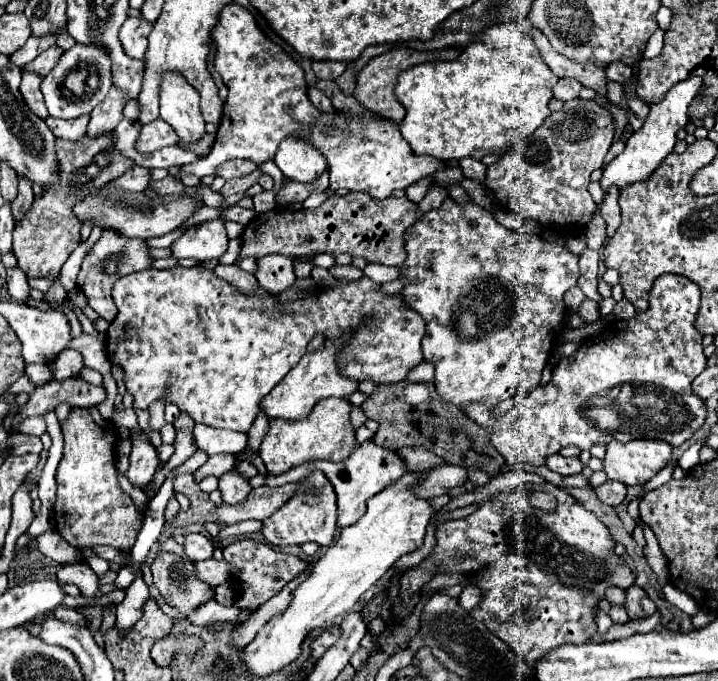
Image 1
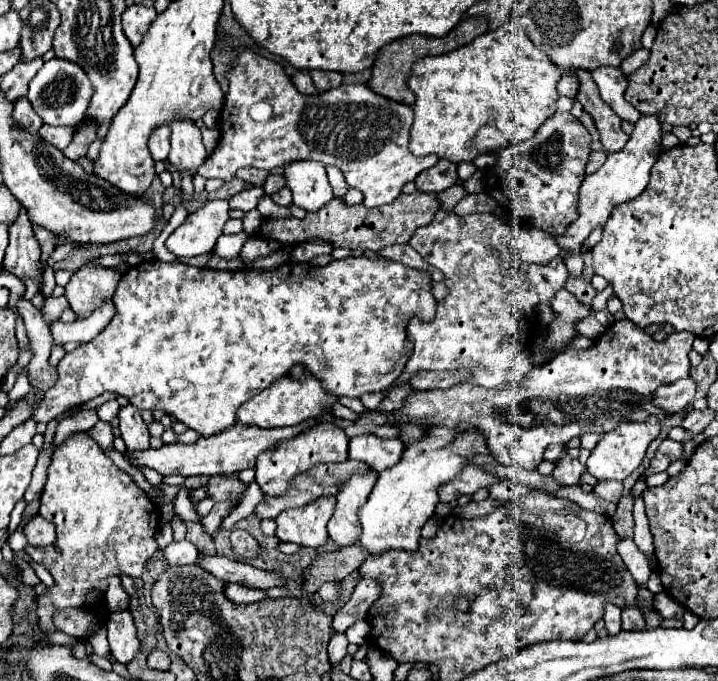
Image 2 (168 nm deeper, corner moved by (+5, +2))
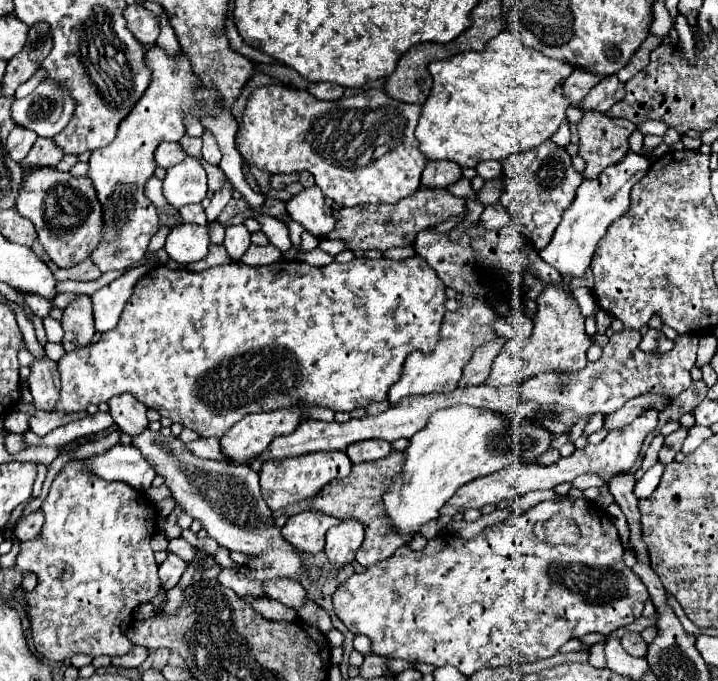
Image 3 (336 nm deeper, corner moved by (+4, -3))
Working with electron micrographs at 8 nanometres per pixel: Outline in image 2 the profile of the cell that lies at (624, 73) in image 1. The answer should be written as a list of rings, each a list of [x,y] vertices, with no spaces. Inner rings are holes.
[[[598,67],[592,73],[594,81],[600,85],[600,95],[602,99],[622,117],[632,117],[632,115],[640,115],[638,109],[634,109],[630,103],[626,103],[624,99],[624,91],[626,91],[626,75],[618,69],[618,67]]]

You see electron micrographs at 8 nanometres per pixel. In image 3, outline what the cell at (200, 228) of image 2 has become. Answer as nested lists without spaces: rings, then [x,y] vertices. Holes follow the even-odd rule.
[[[181,224],[171,230],[165,242],[165,250],[177,264],[197,262],[207,256],[209,248],[209,226]]]

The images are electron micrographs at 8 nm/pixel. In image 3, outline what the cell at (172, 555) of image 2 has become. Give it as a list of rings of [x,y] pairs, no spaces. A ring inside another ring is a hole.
[[[175,554],[167,556],[167,560],[159,566],[159,578],[161,578],[163,592],[167,592],[171,586],[175,586],[179,582],[185,568],[187,568],[187,564],[179,556],[175,556]]]

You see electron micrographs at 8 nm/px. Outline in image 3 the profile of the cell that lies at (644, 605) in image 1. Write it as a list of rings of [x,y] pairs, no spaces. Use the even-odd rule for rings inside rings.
[[[627,632],[621,638],[621,646],[625,648],[625,652],[629,652],[635,658],[643,658],[647,652],[647,642],[641,638],[639,632]]]

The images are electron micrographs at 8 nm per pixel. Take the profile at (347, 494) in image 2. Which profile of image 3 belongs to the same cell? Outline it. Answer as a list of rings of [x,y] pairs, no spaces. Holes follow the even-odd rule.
[[[345,520],[327,532],[325,554],[331,564],[331,574],[335,574],[345,564],[353,562],[355,552],[363,542],[363,526],[355,520]]]

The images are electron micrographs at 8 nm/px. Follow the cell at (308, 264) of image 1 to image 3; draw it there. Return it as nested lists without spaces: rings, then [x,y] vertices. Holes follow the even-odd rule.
[[[325,238],[323,242],[319,242],[319,248],[325,250],[325,252],[329,252],[331,256],[335,256],[335,254],[347,250],[347,244],[345,244],[343,240],[327,240],[327,238]]]

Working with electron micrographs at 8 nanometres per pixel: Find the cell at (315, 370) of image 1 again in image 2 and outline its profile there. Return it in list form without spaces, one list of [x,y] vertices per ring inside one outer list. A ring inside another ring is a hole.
[[[304,373],[304,377],[294,379],[292,375],[284,375],[278,381],[274,381],[270,387],[260,391],[258,395],[250,397],[240,409],[238,409],[238,423],[242,425],[258,425],[258,427],[292,427],[300,425],[306,419],[320,417],[332,409],[332,405],[338,401],[336,395],[326,393],[322,381],[314,377],[312,373]]]

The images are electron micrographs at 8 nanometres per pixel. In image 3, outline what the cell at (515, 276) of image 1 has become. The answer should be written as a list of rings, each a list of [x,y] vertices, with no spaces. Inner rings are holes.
[[[477,224],[473,228],[469,228],[461,240],[451,242],[447,238],[447,234],[437,234],[433,230],[423,230],[417,234],[415,240],[415,252],[437,272],[437,276],[445,282],[445,286],[457,290],[457,300],[463,302],[463,306],[455,312],[445,312],[443,318],[443,326],[441,326],[441,336],[439,342],[435,346],[435,350],[425,356],[419,352],[413,352],[407,356],[405,364],[403,364],[403,372],[401,378],[391,386],[389,390],[389,402],[397,404],[407,396],[425,396],[425,394],[433,394],[433,392],[453,392],[459,384],[463,366],[471,360],[473,352],[477,346],[481,346],[483,342],[495,338],[495,332],[491,330],[491,322],[495,318],[499,318],[499,314],[491,306],[495,300],[502,299],[502,293],[493,286],[483,281],[493,278],[481,278],[481,268],[479,262],[473,256],[473,250],[469,246],[473,236],[483,234],[485,228],[483,224]]]

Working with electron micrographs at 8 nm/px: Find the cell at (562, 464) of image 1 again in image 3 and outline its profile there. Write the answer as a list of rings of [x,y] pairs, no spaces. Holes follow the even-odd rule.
[[[581,474],[579,478],[575,478],[575,480],[573,480],[573,486],[577,486],[579,490],[591,488],[591,486],[601,488],[601,486],[605,486],[605,480],[603,480],[601,476],[597,476],[597,474]]]

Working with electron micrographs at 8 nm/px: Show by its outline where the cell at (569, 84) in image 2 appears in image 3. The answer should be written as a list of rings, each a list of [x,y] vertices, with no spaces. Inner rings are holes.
[[[575,68],[575,72],[565,80],[563,90],[565,90],[567,98],[571,100],[571,104],[577,106],[577,104],[589,94],[589,90],[591,90],[595,84],[599,84],[601,80],[603,80],[601,74],[589,74],[587,70]]]

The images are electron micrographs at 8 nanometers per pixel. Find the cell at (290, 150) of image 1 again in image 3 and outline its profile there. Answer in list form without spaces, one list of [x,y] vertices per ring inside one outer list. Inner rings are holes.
[[[319,186],[305,188],[301,194],[287,202],[289,216],[299,222],[315,238],[325,238],[335,228],[333,210],[325,204],[325,196]]]

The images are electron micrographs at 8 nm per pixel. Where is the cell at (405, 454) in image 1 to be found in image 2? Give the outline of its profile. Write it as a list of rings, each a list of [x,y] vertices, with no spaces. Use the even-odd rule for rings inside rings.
[[[370,433],[364,435],[354,435],[350,439],[350,449],[348,449],[348,457],[356,459],[356,461],[364,461],[368,465],[372,465],[378,473],[394,467],[404,453],[404,445],[398,439],[382,439]]]

